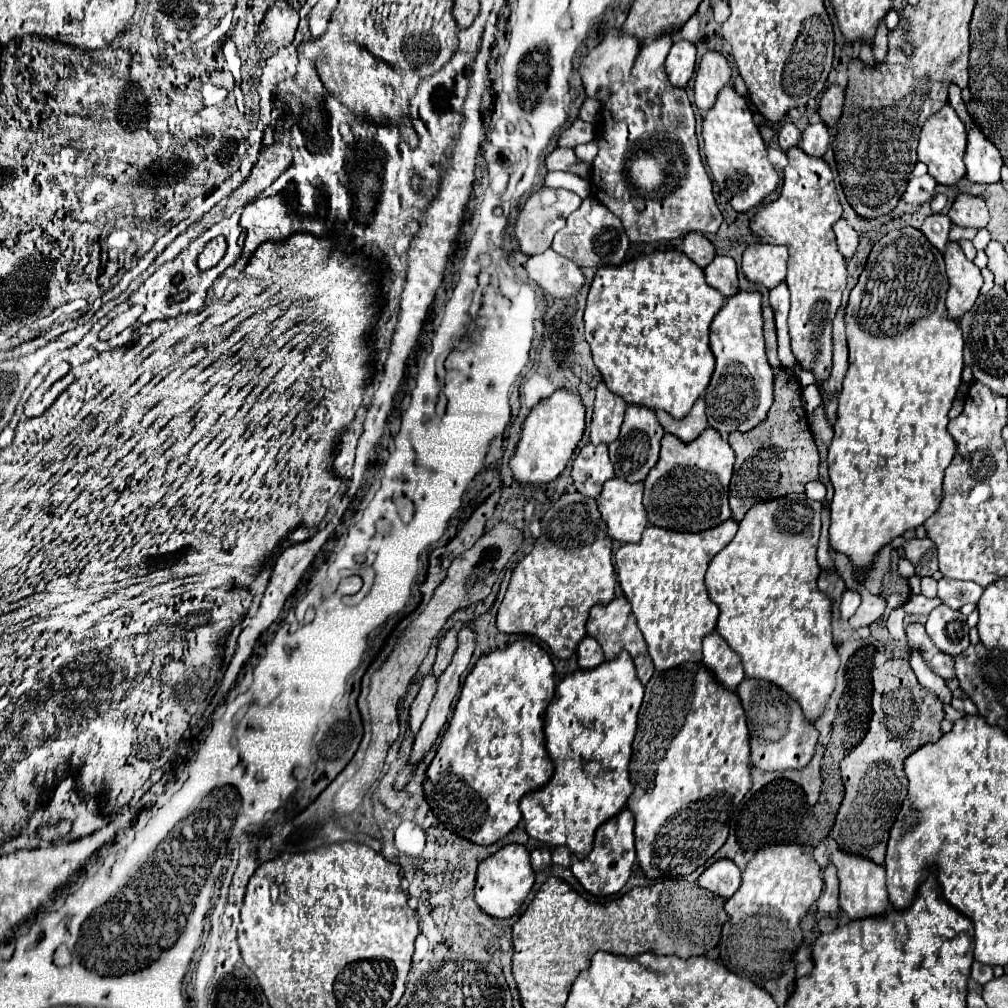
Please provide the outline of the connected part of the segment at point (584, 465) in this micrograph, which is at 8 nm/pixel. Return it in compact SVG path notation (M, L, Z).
M588 442L572 462L572 480L580 494L596 498L602 492L602 484L614 478L614 468L608 458L606 444Z

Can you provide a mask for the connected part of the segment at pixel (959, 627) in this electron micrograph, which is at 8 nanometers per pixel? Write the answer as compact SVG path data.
M940 604L930 612L926 632L930 640L950 656L958 656L970 646L966 616L960 610L952 610L946 604Z

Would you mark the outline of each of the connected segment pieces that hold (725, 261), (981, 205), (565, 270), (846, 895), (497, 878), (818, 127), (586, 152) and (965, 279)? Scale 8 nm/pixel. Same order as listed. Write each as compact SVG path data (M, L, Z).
M716 256L706 268L706 282L720 290L726 298L734 296L738 292L738 270L736 270L736 262L730 256Z
M960 192L948 212L948 216L952 218L952 222L956 226L964 226L964 228L984 228L988 224L988 208L986 202L980 196L968 194L968 192Z
M552 248L528 258L524 268L530 280L544 288L552 298L572 296L584 284L580 268Z
M838 848L832 852L832 862L838 868L838 880L840 880L840 908L846 914L846 918L866 918L874 914L886 912L890 906L888 892L886 892L886 872L884 866L874 864L872 860L866 860L864 856L848 854L846 850Z
M522 844L502 846L496 854L488 856L478 864L476 872L476 904L494 918L510 918L526 900L530 888L534 884L534 870L530 866L530 852Z
M824 122L808 124L808 128L802 132L802 150L810 156L824 156L826 148L830 144L830 132Z
M594 142L580 144L580 146L576 146L576 148L574 148L574 154L576 154L576 158L578 158L580 162L586 162L586 164L590 164L590 162L594 160L596 152L598 152L598 148L596 148L596 144L594 144Z
M948 242L944 260L946 260L946 276L950 282L946 296L948 318L960 320L964 312L968 312L978 298L982 286L982 274L974 262L966 260L958 242Z

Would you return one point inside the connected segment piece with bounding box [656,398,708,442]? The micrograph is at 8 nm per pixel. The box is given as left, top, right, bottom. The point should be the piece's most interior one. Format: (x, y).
(692, 425)

